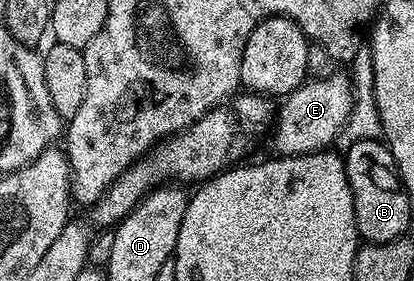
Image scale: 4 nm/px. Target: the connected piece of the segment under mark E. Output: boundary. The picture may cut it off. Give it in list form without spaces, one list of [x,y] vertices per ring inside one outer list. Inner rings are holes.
[[[336,71],[327,78],[304,81],[278,102],[269,133],[274,152],[280,157],[296,157],[330,150],[338,142],[354,102],[355,86],[346,72]]]

